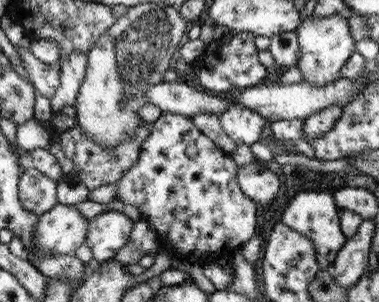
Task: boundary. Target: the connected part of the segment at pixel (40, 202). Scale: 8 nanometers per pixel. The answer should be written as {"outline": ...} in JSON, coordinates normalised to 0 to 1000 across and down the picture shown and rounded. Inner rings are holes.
{"outline":[[[87,553],[58,573],[55,666],[71,695],[103,719],[132,699],[148,675],[150,603]]]}

